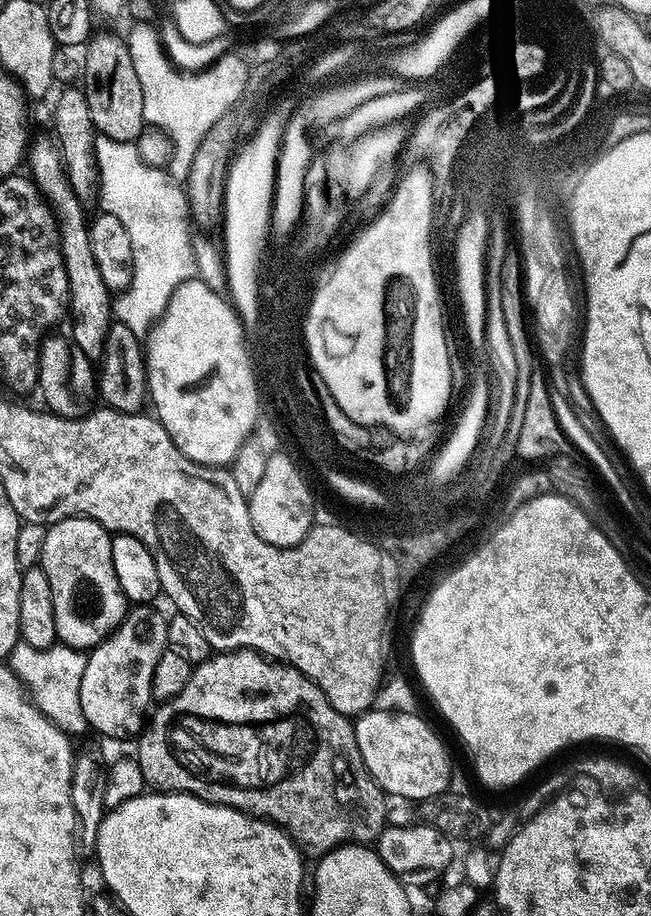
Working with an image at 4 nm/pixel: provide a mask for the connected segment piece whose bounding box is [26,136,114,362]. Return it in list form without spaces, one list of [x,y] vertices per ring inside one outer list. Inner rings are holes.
[[[40,136],[31,141],[26,148],[27,175],[41,196],[45,204],[52,209],[56,218],[56,229],[60,231],[60,249],[66,266],[68,279],[68,304],[70,316],[72,312],[72,329],[70,335],[75,344],[86,354],[88,359],[96,362],[104,353],[104,342],[108,337],[108,330],[114,323],[112,310],[113,293],[102,282],[102,274],[98,274],[98,262],[94,262],[94,250],[90,250],[89,213],[84,213],[86,204],[74,194],[64,169],[63,158],[55,139]]]

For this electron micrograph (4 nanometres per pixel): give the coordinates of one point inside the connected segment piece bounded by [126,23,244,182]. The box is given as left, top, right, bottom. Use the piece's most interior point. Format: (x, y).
(182, 104)

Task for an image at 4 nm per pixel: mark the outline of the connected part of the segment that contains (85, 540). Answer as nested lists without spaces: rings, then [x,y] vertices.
[[[71,516],[47,525],[46,542],[42,542],[42,554],[38,567],[50,578],[50,590],[54,594],[54,618],[56,619],[56,639],[71,648],[91,650],[101,644],[128,613],[130,602],[118,586],[118,574],[114,574],[114,558],[110,558],[112,536],[96,520],[85,516]]]

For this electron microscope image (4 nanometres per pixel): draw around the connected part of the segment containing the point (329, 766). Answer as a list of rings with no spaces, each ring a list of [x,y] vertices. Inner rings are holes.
[[[248,648],[220,650],[193,667],[190,682],[186,682],[182,694],[178,694],[172,700],[163,701],[157,708],[160,709],[157,712],[155,709],[151,713],[144,731],[140,733],[134,753],[134,759],[142,766],[145,785],[162,792],[189,792],[191,796],[208,800],[212,804],[224,804],[227,808],[236,808],[250,816],[270,820],[284,829],[297,844],[305,849],[313,848],[316,854],[329,852],[341,844],[371,845],[386,826],[384,820],[386,796],[377,786],[376,779],[368,774],[368,767],[362,762],[353,721],[330,704],[326,694],[314,681],[291,665],[273,662],[268,657]]]

